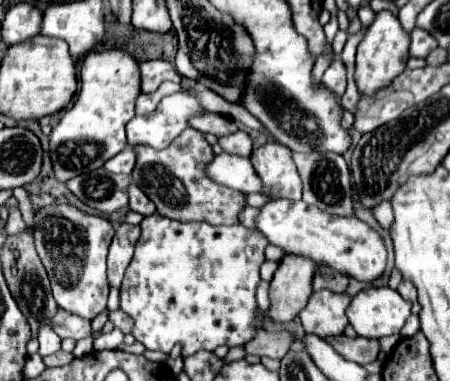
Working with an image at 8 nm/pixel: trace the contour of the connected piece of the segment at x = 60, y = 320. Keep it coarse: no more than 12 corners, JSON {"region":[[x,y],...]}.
{"region":[[58,309],[50,321],[54,333],[74,341],[92,335],[90,321]]}

